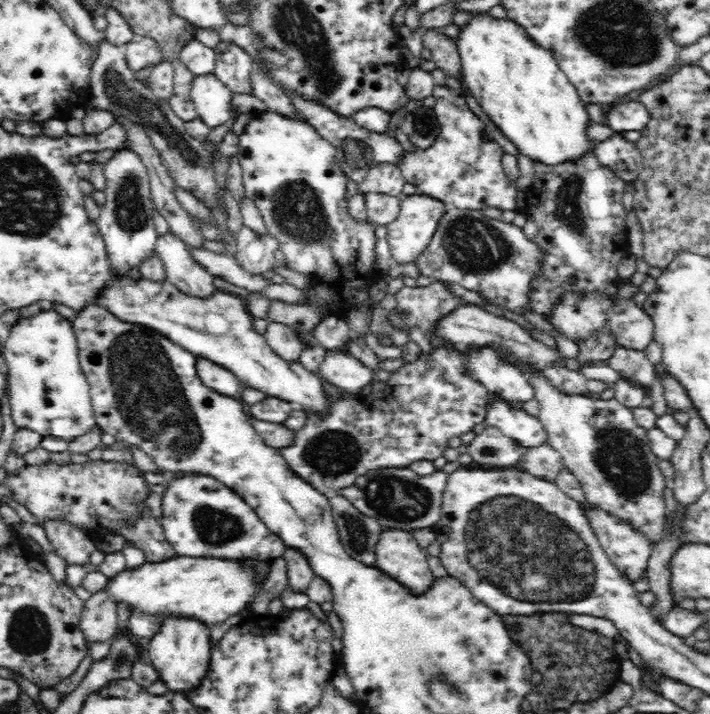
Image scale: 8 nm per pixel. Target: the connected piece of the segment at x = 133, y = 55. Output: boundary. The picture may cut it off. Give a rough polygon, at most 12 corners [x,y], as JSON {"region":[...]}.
{"region":[[151,36],[123,44],[128,65],[136,70],[165,59],[164,49]]}

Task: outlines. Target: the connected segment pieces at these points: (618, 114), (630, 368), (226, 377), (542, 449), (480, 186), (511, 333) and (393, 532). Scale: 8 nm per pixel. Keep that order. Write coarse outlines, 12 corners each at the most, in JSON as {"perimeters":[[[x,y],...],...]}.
{"perimeters":[[[640,100],[605,108],[616,132],[642,131],[652,118]],[[617,347],[608,365],[647,388],[655,365],[644,349]],[[199,359],[197,373],[220,394],[237,397],[244,389],[233,372]],[[547,442],[528,448],[516,466],[554,483],[562,455]],[[438,86],[439,134],[400,148],[417,193],[518,212],[504,150],[466,98]],[[465,303],[428,325],[432,337],[462,351],[503,342],[536,368],[566,366],[556,346],[520,324]],[[384,529],[375,568],[408,591],[437,580],[429,555],[406,529]]]}

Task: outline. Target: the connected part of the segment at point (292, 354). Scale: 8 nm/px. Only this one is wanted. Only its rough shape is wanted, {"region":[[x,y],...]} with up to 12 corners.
{"region":[[268,321],[266,343],[284,359],[303,347],[288,323]]}

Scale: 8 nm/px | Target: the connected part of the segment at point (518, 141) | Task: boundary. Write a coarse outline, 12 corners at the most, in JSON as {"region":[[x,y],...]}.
{"region":[[470,12],[465,87],[532,160],[590,141],[586,106],[512,17]]}

